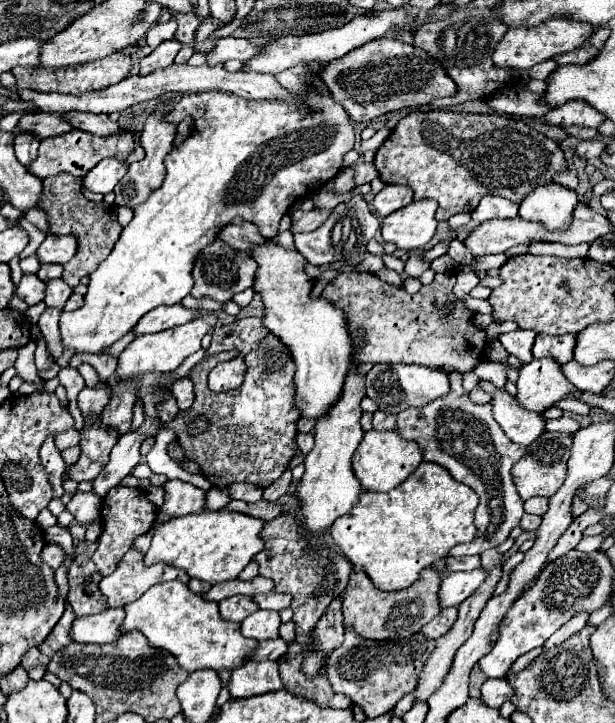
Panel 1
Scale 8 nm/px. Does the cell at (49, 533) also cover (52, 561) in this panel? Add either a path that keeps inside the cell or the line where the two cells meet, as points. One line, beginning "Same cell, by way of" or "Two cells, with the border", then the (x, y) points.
Two cells, with the border (45, 544), (48, 544), (48, 542), (60, 544), (60, 546), (62, 546), (63, 550), (65, 551), (65, 555), (67, 558)

